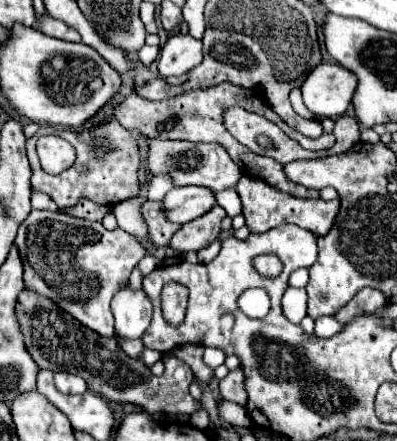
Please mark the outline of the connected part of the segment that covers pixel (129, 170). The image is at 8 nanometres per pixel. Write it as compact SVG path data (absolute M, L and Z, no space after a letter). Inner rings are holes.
M116 119L100 127L94 127L92 131L70 131L70 129L56 129L50 125L42 125L28 139L28 159L32 165L32 187L50 195L60 209L74 205L80 197L92 199L96 203L116 205L138 193L140 135L124 129L122 125L118 125ZM40 135L58 135L68 143L72 143L72 147L76 149L76 161L68 171L62 171L60 175L48 175L40 169L38 155L36 155L36 141Z

